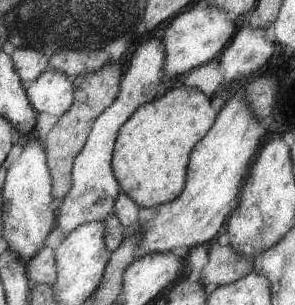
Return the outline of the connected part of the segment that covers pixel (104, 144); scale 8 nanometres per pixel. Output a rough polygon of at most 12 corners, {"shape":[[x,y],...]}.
{"shape":[[141,43],[117,100],[97,117],[60,207],[66,235],[104,222],[123,192],[117,136],[164,93],[165,46]]}

